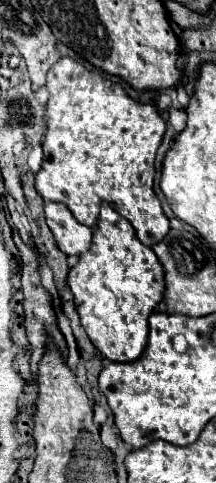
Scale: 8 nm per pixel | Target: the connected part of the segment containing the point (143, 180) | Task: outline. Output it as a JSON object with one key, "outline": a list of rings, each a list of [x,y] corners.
{"outline":[[[72,58],[58,60],[46,80],[46,90],[50,92],[46,104],[46,138],[44,138],[44,162],[42,170],[36,174],[36,190],[42,198],[52,202],[62,202],[70,208],[78,222],[94,228],[98,220],[100,202],[108,202],[114,210],[118,210],[136,230],[136,236],[142,244],[154,246],[158,244],[166,232],[170,230],[168,218],[160,206],[158,196],[154,194],[154,158],[156,150],[164,136],[164,120],[158,110],[150,104],[140,104],[126,94],[122,84],[102,78],[100,74],[86,70]]]}

